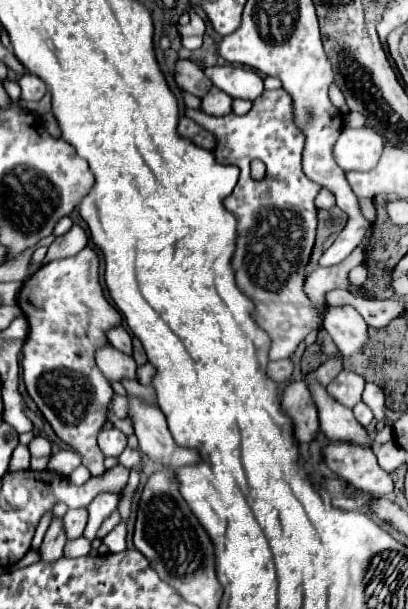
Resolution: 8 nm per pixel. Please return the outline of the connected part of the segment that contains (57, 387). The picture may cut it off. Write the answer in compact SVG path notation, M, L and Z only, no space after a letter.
M85 247L75 257L45 263L21 285L21 291L17 293L17 305L21 307L25 319L29 321L29 339L23 347L23 363L21 363L27 393L35 401L43 417L49 421L55 435L71 449L79 451L81 463L91 471L91 475L99 475L105 471L103 467L105 455L97 445L97 433L107 423L107 409L113 399L113 389L111 383L97 369L95 353L103 345L109 345L107 331L113 327L121 327L123 315L103 295L103 287L99 283L97 253Z

